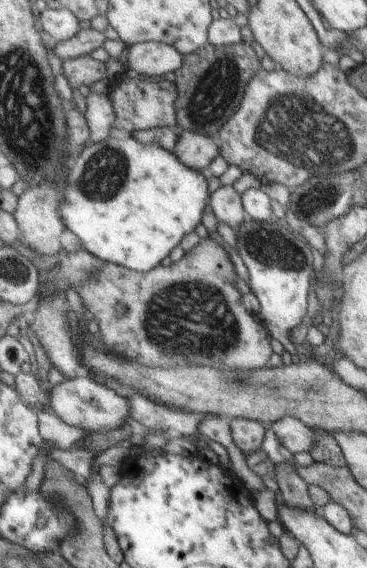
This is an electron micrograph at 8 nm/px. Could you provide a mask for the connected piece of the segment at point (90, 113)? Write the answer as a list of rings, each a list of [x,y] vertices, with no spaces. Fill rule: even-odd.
[[[90,92],[87,96],[85,119],[88,128],[90,128],[88,143],[102,142],[110,137],[110,129],[116,120],[116,116],[114,116],[112,102],[107,95],[96,95],[96,92]]]

